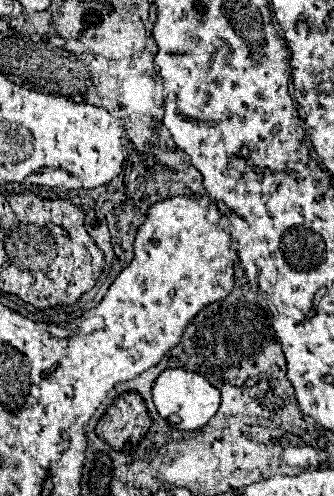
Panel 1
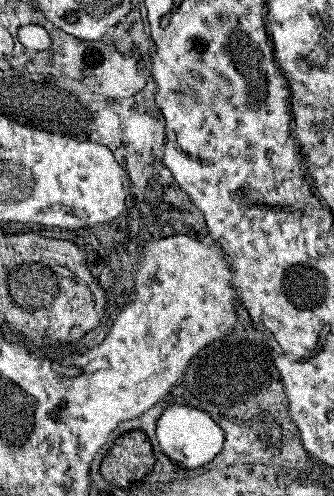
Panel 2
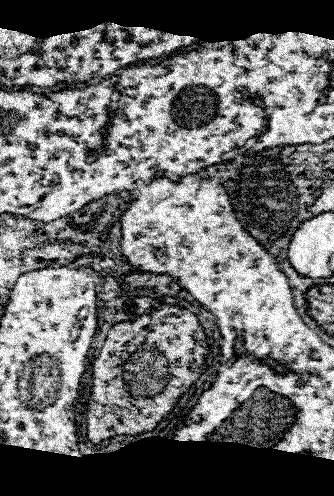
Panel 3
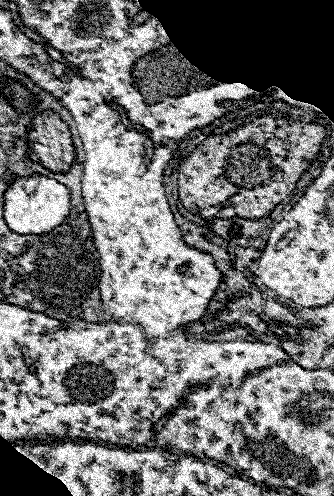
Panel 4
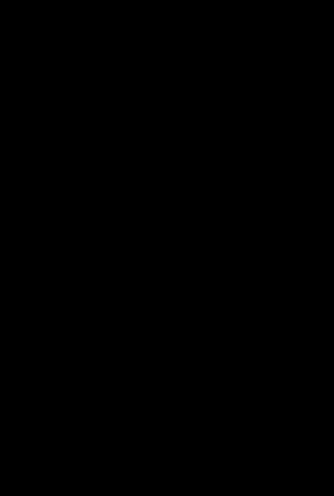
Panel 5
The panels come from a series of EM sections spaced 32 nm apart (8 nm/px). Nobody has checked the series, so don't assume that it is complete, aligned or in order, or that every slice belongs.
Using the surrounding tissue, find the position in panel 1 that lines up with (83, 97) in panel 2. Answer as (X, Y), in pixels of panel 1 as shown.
(81, 57)

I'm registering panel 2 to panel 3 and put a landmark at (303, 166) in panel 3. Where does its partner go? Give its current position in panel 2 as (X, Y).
(262, 403)

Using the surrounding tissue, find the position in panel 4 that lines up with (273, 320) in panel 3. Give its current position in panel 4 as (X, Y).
(108, 159)

